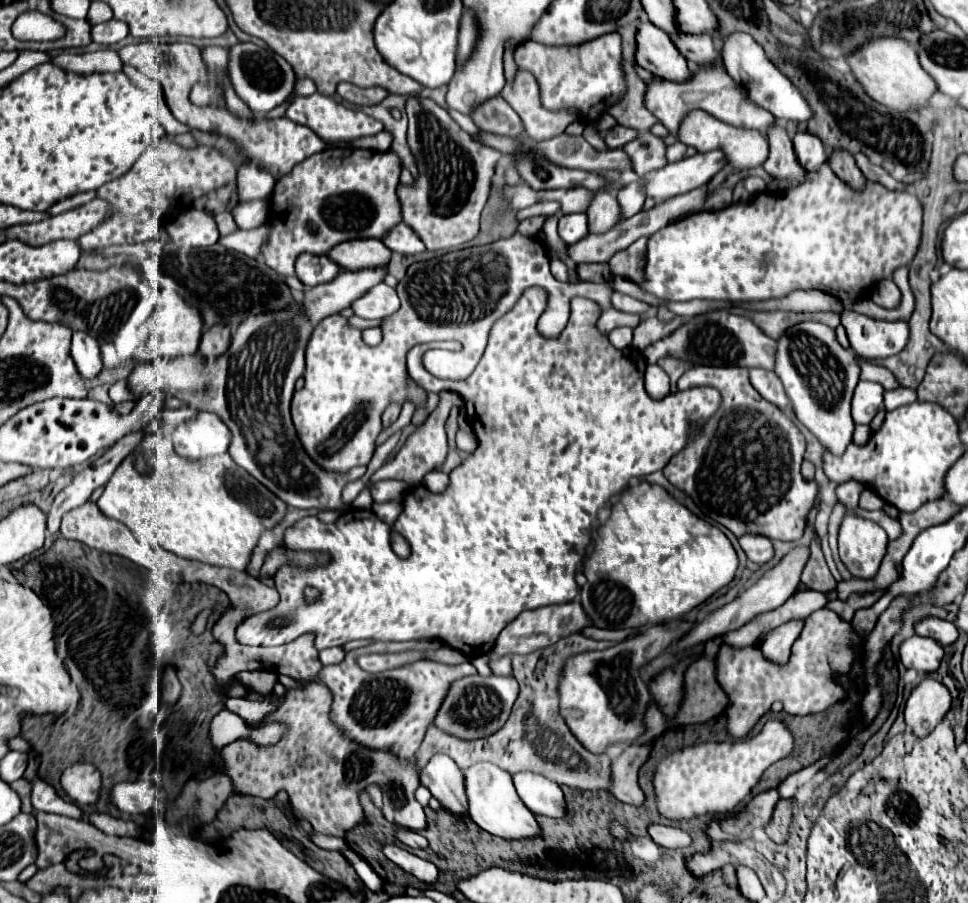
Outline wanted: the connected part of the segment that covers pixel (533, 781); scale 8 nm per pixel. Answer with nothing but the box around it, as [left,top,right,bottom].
[512,771,564,818]

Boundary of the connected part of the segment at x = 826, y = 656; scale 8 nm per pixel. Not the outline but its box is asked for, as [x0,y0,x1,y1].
[716,608,858,738]

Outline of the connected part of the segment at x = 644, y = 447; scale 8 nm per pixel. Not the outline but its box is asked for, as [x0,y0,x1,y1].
[236,286,722,658]

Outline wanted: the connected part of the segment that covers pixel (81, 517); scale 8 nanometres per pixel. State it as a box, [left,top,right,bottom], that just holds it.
[60,502,150,572]

